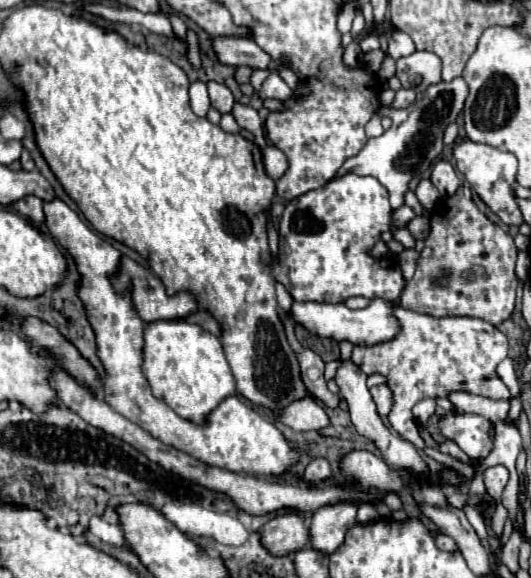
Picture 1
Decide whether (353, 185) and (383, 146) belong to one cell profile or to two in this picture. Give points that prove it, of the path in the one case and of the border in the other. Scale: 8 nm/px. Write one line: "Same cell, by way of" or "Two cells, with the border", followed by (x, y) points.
Two cells, with the border (334, 178), (340, 178), (345, 176), (345, 174), (377, 178), (388, 190), (391, 208), (394, 211)

